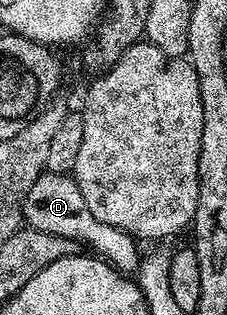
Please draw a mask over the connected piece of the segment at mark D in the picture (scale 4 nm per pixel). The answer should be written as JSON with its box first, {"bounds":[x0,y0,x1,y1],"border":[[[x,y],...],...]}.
{"bounds":[21,174,138,272],"border":[[[41,174],[39,180],[31,184],[31,192],[27,192],[25,201],[21,203],[21,213],[26,227],[73,238],[82,247],[90,246],[94,255],[104,258],[110,266],[116,266],[122,272],[138,269],[138,239],[119,228],[111,228],[111,224],[95,220],[95,216],[91,216],[91,208],[87,208],[87,203],[83,201],[83,192],[79,192],[77,183],[68,174]]]}

